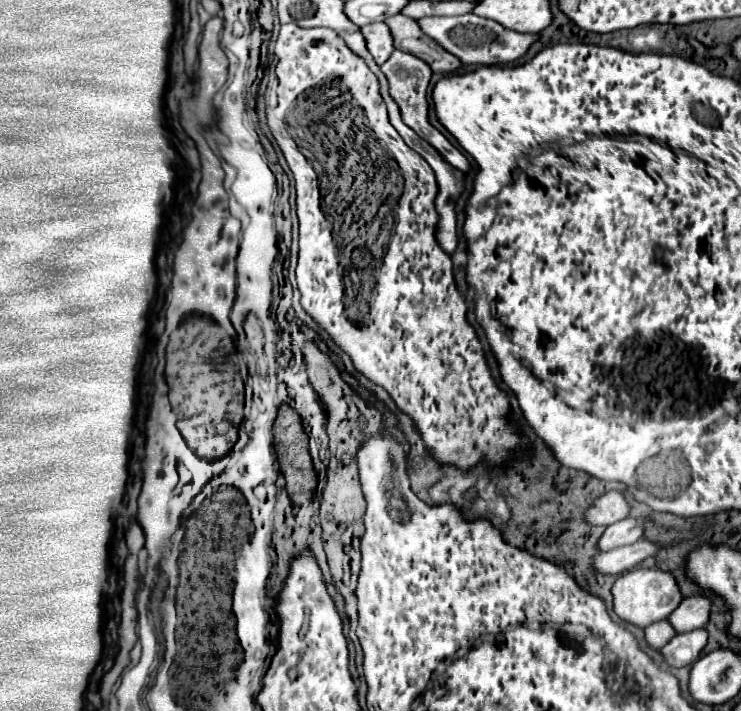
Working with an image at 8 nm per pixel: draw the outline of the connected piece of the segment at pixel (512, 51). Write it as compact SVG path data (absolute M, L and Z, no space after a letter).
M466 13L460 17L422 17L420 21L422 31L436 39L446 51L460 57L466 65L506 65L522 59L528 49L538 41L536 33L516 33L498 25L492 19L478 17L474 13Z

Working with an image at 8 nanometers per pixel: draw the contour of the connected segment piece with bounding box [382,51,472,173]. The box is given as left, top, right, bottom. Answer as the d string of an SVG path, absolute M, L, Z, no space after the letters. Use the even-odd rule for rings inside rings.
M394 51L392 57L382 65L382 71L386 73L388 81L390 81L390 93L394 97L394 101L398 103L400 107L400 113L402 113L402 119L408 127L412 127L422 139L426 139L430 145L434 145L442 157L456 169L468 173L472 169L472 163L468 159L468 155L458 147L454 145L444 133L440 133L428 119L428 99L426 99L426 91L428 91L428 85L430 85L430 79L432 79L432 69L428 63L424 63L422 59L414 57L412 53L404 53L404 51Z

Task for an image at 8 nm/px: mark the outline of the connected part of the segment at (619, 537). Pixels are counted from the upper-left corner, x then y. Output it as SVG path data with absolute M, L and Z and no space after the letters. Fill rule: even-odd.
M626 517L626 519L610 525L604 531L598 547L600 547L600 551L610 551L610 549L616 549L616 547L622 547L622 545L636 543L642 537L644 537L642 521L634 519L634 517Z

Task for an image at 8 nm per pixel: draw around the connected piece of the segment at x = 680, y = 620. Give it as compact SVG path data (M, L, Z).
M692 595L680 603L676 613L672 613L670 623L674 625L674 629L678 633L702 629L710 621L710 611L712 611L712 599L710 597Z

